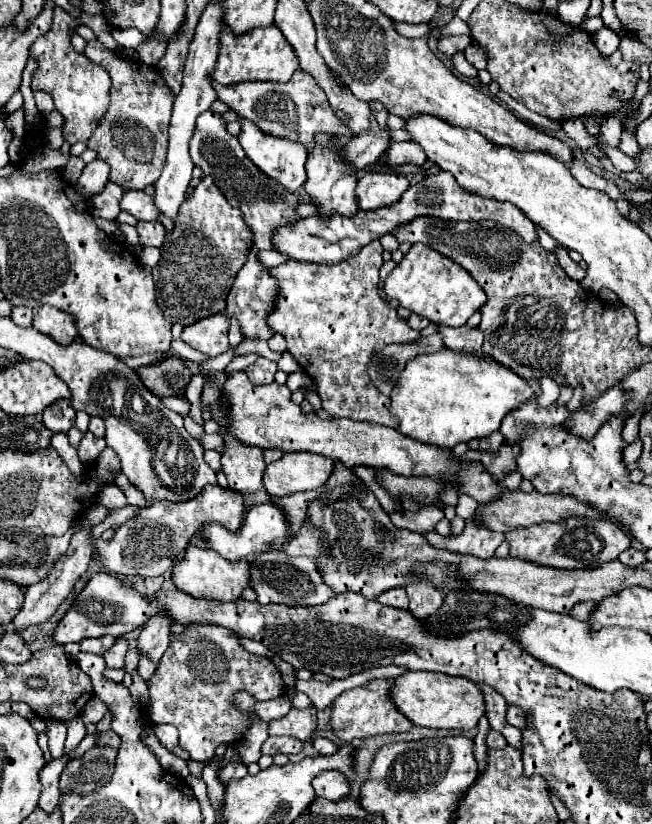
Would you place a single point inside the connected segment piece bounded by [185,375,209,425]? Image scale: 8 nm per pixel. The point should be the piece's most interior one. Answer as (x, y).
(193, 392)

